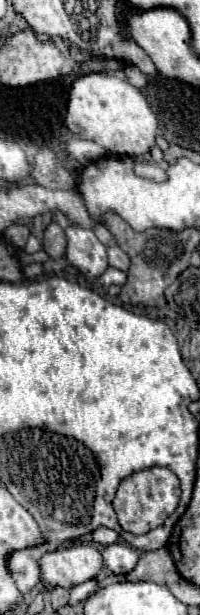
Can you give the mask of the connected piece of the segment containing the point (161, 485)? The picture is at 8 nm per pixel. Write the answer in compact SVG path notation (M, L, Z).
M150 467L138 473L132 473L130 477L126 477L120 487L118 493L114 497L114 509L118 515L118 523L124 531L134 533L134 535L144 535L150 533L152 529L160 527L168 515L172 515L178 507L180 501L180 481L174 473L170 473L170 469L164 467Z

